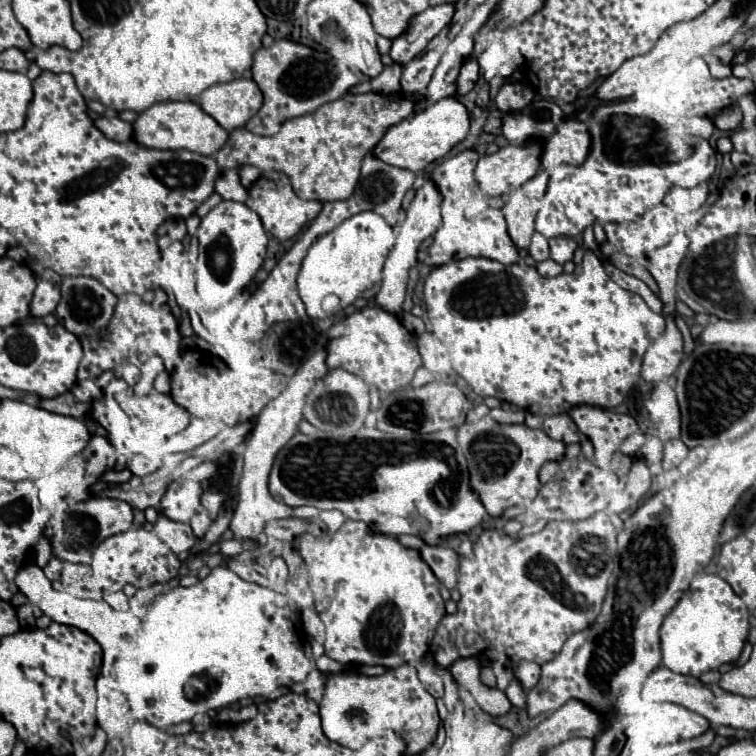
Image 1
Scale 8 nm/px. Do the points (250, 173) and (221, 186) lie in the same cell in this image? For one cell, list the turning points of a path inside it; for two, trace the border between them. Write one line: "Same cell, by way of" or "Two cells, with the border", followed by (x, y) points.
Two cells, with the border (239, 168), (240, 181), (242, 185), (245, 187), (245, 189), (247, 189), (248, 193)

